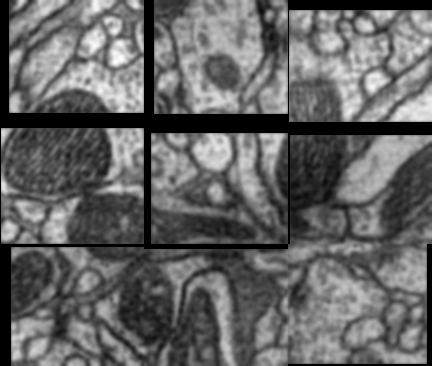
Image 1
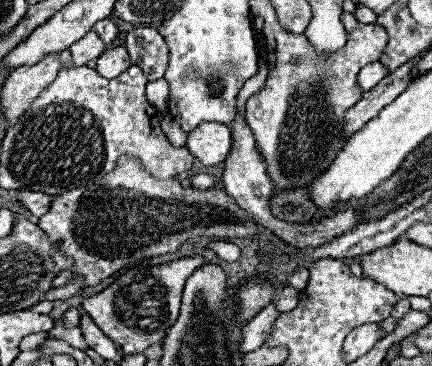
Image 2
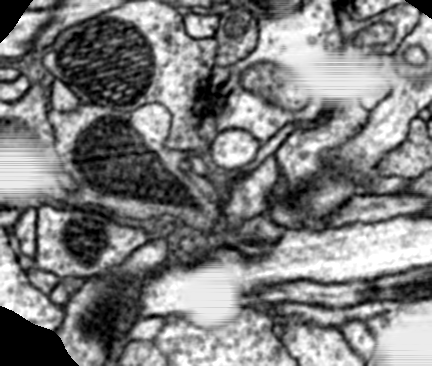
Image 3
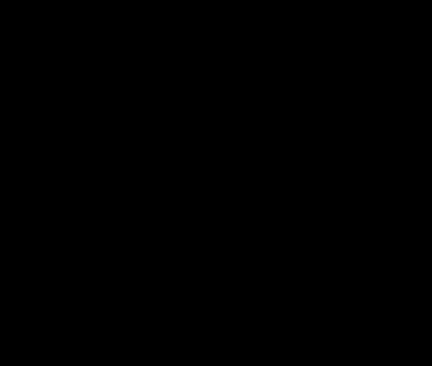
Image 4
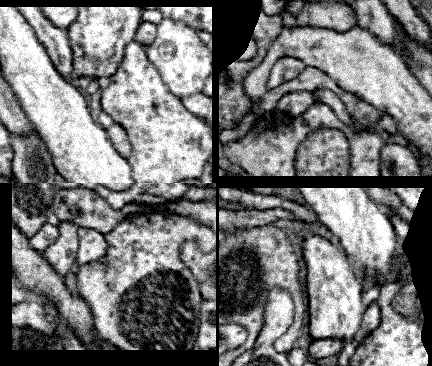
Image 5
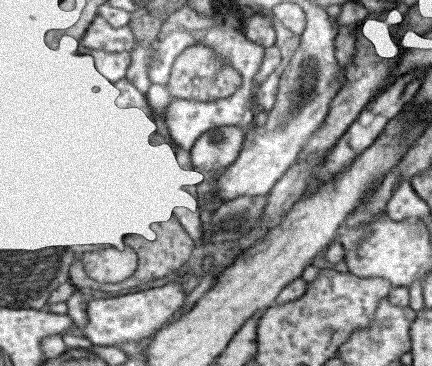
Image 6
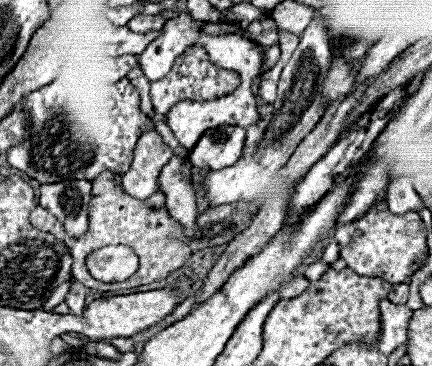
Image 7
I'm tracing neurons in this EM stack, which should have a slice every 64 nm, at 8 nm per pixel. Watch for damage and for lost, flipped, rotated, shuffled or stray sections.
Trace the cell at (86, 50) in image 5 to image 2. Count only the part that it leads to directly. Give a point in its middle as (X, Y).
(407, 270)

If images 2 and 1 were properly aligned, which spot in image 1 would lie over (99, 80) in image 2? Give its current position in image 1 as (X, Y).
(108, 70)

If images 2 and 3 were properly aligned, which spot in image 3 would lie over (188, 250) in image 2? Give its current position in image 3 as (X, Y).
(155, 222)

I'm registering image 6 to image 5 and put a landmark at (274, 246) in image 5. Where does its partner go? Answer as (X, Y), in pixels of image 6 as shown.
(170, 249)

